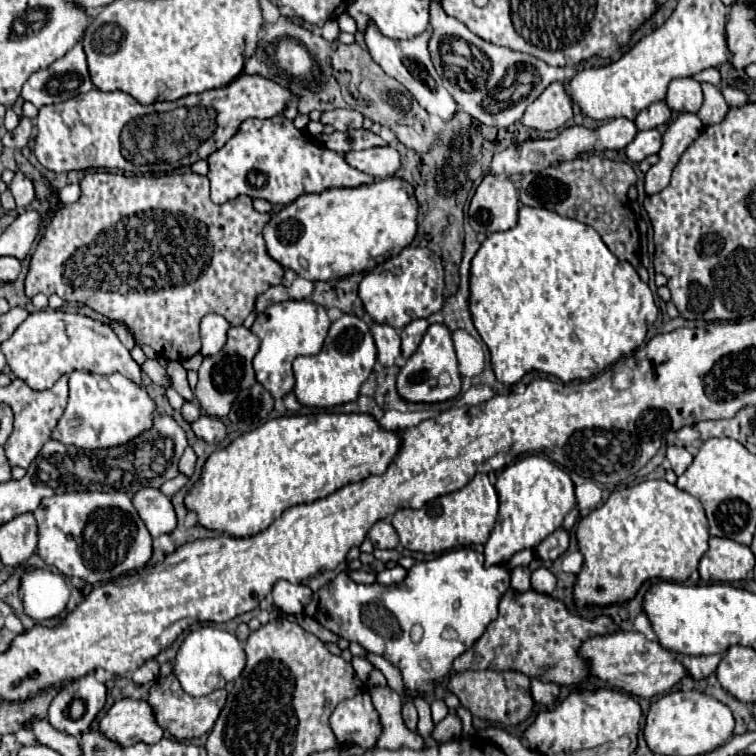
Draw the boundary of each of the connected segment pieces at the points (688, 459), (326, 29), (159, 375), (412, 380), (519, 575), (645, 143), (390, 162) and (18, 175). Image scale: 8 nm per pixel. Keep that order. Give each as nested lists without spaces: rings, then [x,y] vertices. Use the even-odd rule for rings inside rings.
[[[669,446],[667,448],[667,458],[669,458],[671,468],[677,476],[681,476],[689,468],[689,464],[693,462],[691,452],[687,448],[681,448],[681,446]]]
[[[331,20],[331,22],[325,22],[323,24],[323,28],[321,28],[321,36],[325,38],[325,40],[329,40],[329,42],[333,42],[333,40],[337,40],[337,36],[339,36],[339,24],[337,24],[337,20]]]
[[[147,360],[147,362],[141,366],[141,370],[143,370],[155,384],[159,384],[159,386],[169,386],[169,384],[171,384],[169,376],[165,374],[165,370],[159,366],[157,360]]]
[[[431,324],[417,348],[397,376],[397,390],[401,398],[409,402],[443,402],[455,398],[461,392],[461,374],[457,370],[457,356],[451,342],[451,332],[445,324]],[[441,374],[449,376],[449,384],[439,384]]]
[[[517,566],[511,570],[511,588],[519,592],[531,588],[531,570],[527,566]]]
[[[655,128],[641,130],[641,132],[637,132],[635,140],[625,148],[625,154],[631,162],[641,162],[643,158],[657,154],[661,144],[663,144],[663,136],[659,130],[655,130]]]
[[[391,146],[347,152],[347,162],[351,162],[351,166],[365,174],[371,174],[375,178],[387,178],[399,170],[399,152]]]
[[[15,172],[15,178],[9,184],[9,190],[11,190],[17,206],[21,206],[21,208],[29,206],[35,200],[35,186],[23,172]]]

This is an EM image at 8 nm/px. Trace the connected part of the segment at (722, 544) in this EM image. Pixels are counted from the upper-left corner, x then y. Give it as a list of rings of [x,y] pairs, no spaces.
[[[709,538],[709,550],[699,562],[699,574],[705,582],[737,582],[753,570],[755,556],[749,546],[729,538]]]

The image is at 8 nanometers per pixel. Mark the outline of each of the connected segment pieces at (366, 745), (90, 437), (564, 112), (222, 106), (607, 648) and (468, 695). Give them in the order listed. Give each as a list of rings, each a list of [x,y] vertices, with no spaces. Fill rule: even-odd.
[[[367,690],[337,704],[331,714],[331,728],[341,744],[357,744],[363,750],[375,748],[381,736],[379,714]]]
[[[75,370],[69,374],[69,404],[51,438],[85,450],[111,448],[151,428],[151,414],[155,414],[155,402],[145,388],[139,388],[129,378],[121,374],[99,376]]]
[[[551,82],[543,94],[531,102],[521,118],[523,126],[535,130],[557,130],[569,118],[573,118],[571,98],[567,96],[563,82]]]
[[[249,74],[237,76],[225,88],[207,90],[207,92],[199,94],[199,104],[215,110],[215,132],[211,134],[209,140],[205,140],[201,144],[201,148],[197,148],[197,152],[193,152],[187,158],[187,162],[195,162],[199,158],[207,158],[207,154],[215,152],[219,146],[223,146],[223,142],[227,142],[227,138],[229,138],[229,134],[233,134],[233,130],[231,130],[231,126],[221,126],[221,124],[239,124],[239,122],[243,122],[247,118],[271,118],[275,114],[281,114],[285,110],[287,102],[291,102],[291,100],[293,100],[291,92],[281,88],[273,80],[267,80],[263,76],[249,76]]]
[[[617,632],[609,636],[589,638],[581,646],[579,654],[581,658],[587,658],[591,662],[591,674],[605,680],[609,686],[615,686],[639,698],[653,698],[657,694],[665,694],[669,692],[669,688],[689,676],[679,654],[675,656],[657,642],[647,640],[641,632]]]
[[[465,670],[461,674],[455,674],[447,688],[461,700],[461,706],[467,708],[473,716],[489,720],[489,722],[501,722],[505,726],[517,726],[519,722],[525,722],[533,712],[533,698],[529,690],[529,678],[519,672],[495,672],[495,670]]]

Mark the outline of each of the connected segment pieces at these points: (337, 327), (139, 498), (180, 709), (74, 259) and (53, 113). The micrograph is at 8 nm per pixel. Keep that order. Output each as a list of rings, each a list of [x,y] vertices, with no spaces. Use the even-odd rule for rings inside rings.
[[[343,314],[329,328],[323,348],[315,356],[299,356],[293,362],[295,386],[293,392],[303,406],[331,408],[337,404],[353,402],[359,396],[361,384],[369,378],[375,366],[375,342],[369,332],[369,326],[355,314]]]
[[[157,488],[139,490],[139,494],[133,496],[133,506],[137,508],[139,516],[143,518],[145,526],[153,538],[175,530],[177,516],[175,516],[173,504],[161,490],[157,490]]]
[[[175,674],[169,676],[159,676],[151,688],[149,688],[149,696],[147,696],[147,704],[153,708],[155,720],[157,724],[171,736],[175,736],[177,740],[191,740],[191,738],[199,738],[203,734],[207,734],[211,730],[211,726],[215,724],[221,708],[225,706],[227,700],[227,692],[225,690],[215,690],[207,696],[201,698],[193,698],[189,694],[183,692],[179,680],[175,678]]]
[[[97,170],[97,172],[85,174],[85,178],[81,180],[79,186],[81,186],[79,200],[73,202],[73,204],[59,204],[53,218],[47,222],[45,232],[43,232],[43,236],[41,236],[33,256],[31,256],[31,266],[29,266],[29,274],[27,274],[27,280],[25,280],[25,294],[29,298],[33,298],[35,294],[41,292],[45,296],[57,294],[63,300],[85,304],[85,306],[93,308],[95,312],[105,314],[109,320],[125,322],[131,328],[135,340],[139,344],[151,346],[161,358],[165,358],[165,360],[187,360],[201,350],[199,322],[205,314],[211,314],[211,312],[221,314],[223,318],[227,318],[227,322],[231,326],[239,326],[255,310],[257,296],[263,294],[267,288],[281,284],[281,280],[283,280],[285,268],[267,254],[265,242],[263,242],[263,228],[271,220],[271,216],[257,212],[253,208],[249,196],[239,196],[239,198],[235,198],[231,202],[225,202],[225,204],[213,204],[211,198],[209,198],[207,176],[199,176],[199,174],[193,174],[193,172],[167,174],[167,176],[125,176],[123,172]]]
[[[97,88],[87,94],[79,94],[59,104],[41,106],[37,114],[37,138],[35,138],[35,158],[53,172],[71,172],[71,170],[87,170],[87,168],[121,168],[133,170],[121,156],[119,134],[123,126],[141,114],[149,112],[165,112],[173,110],[173,102],[155,102],[151,106],[141,106],[133,96],[113,90],[101,92]]]

